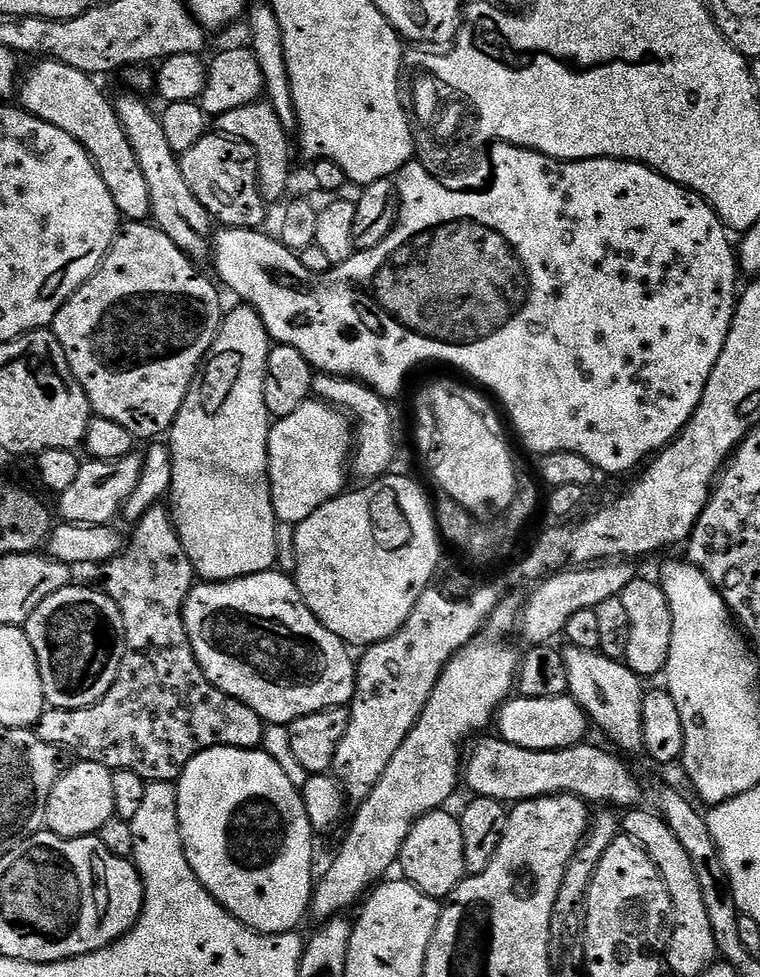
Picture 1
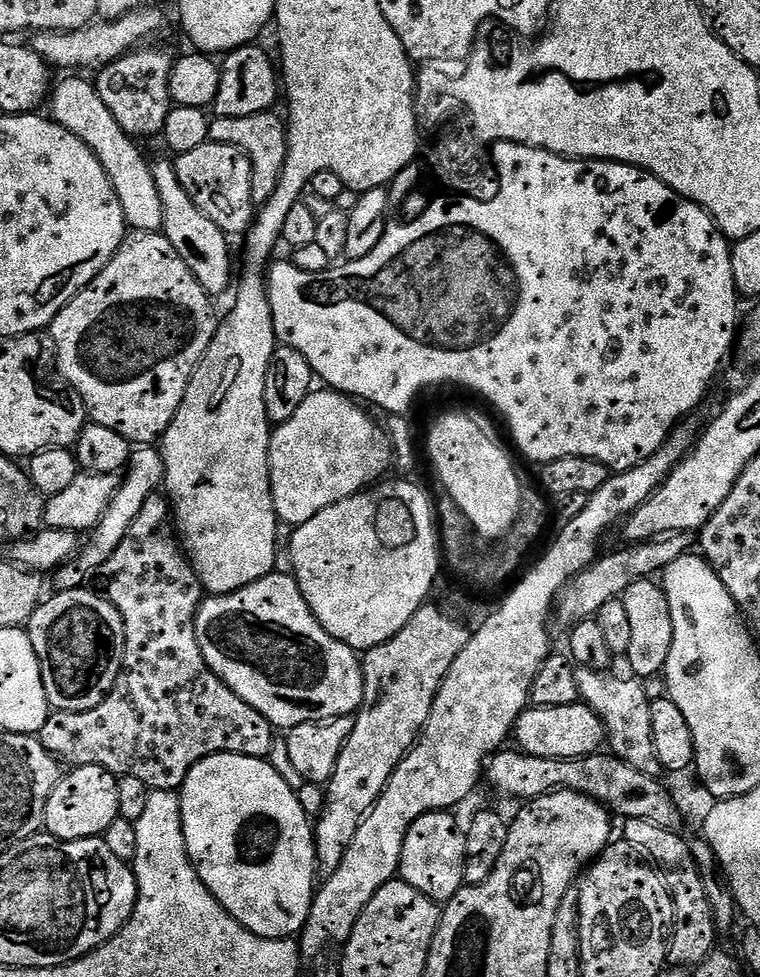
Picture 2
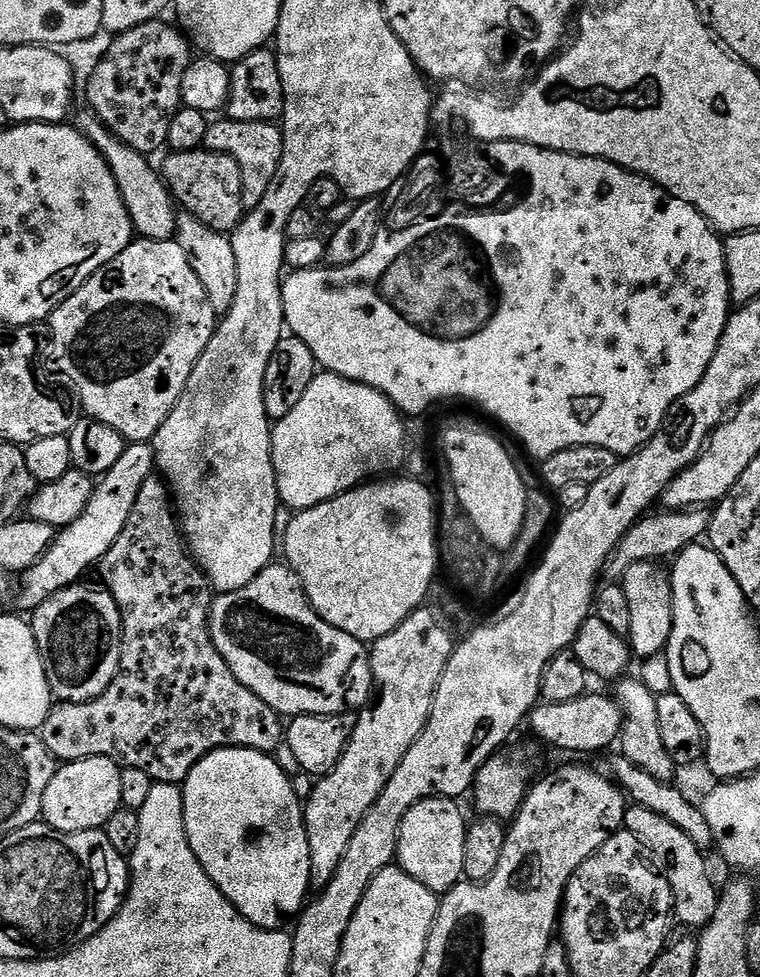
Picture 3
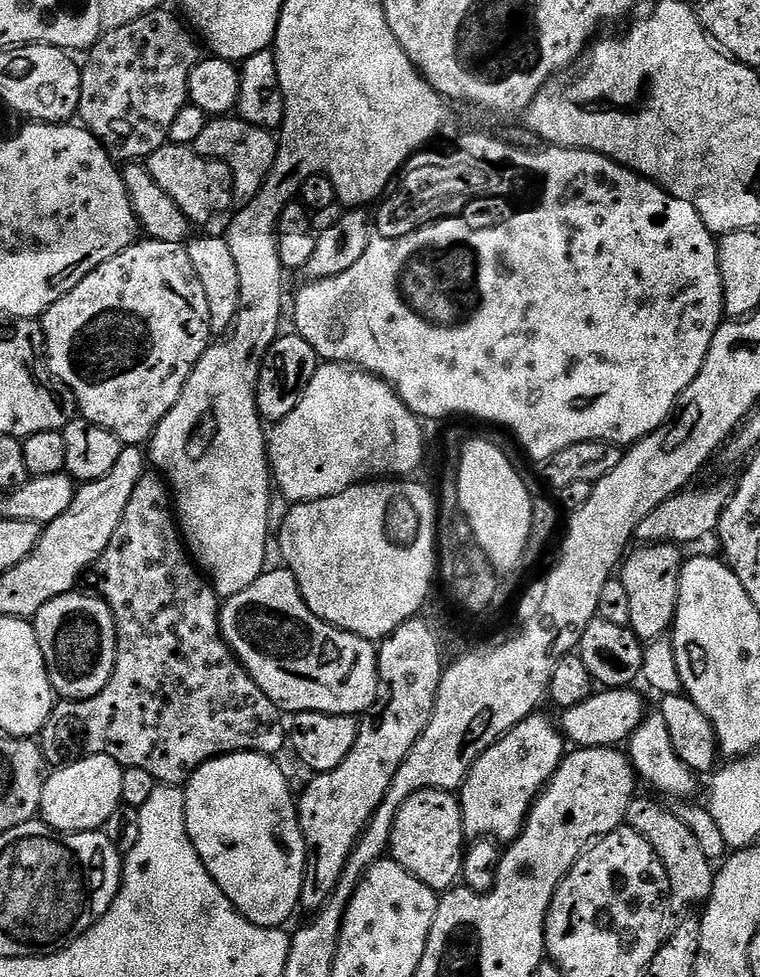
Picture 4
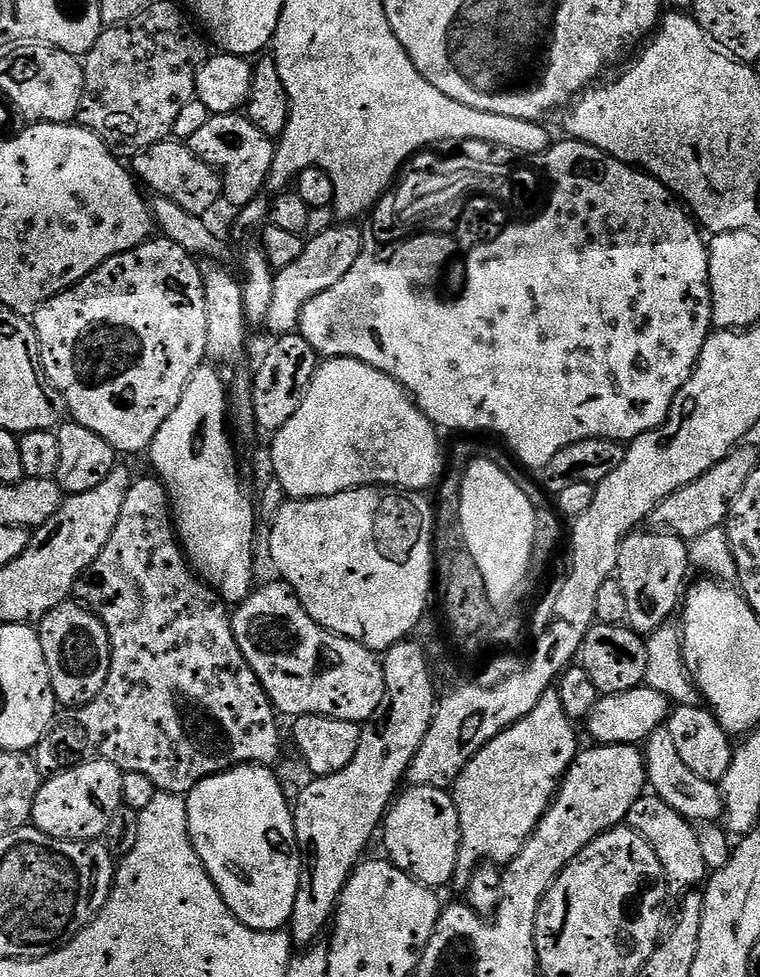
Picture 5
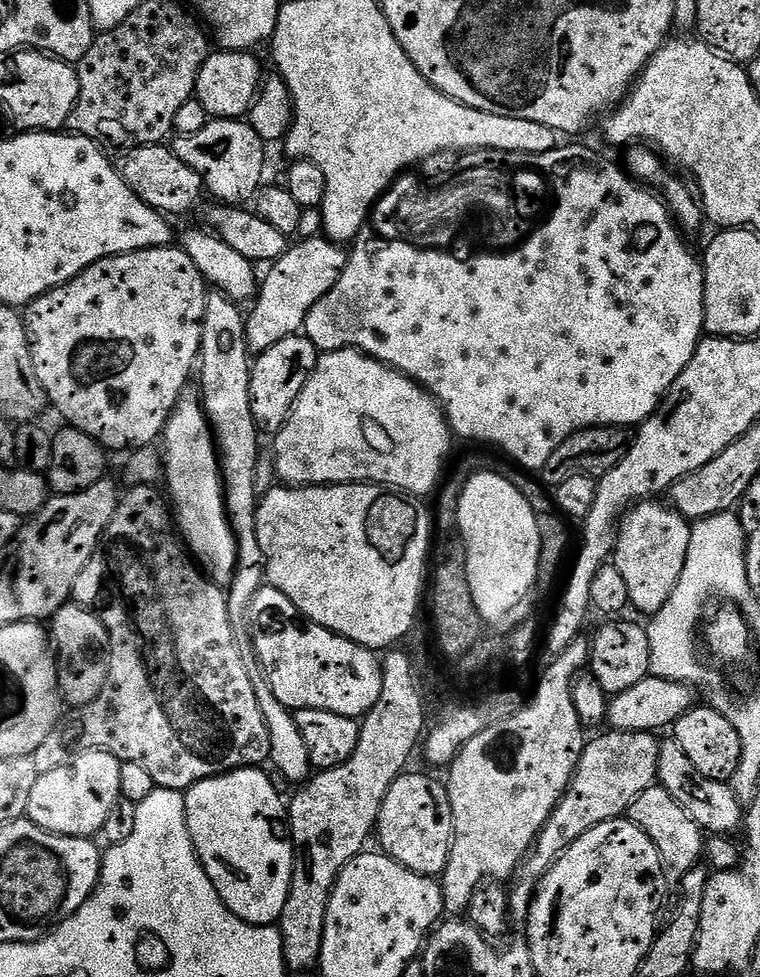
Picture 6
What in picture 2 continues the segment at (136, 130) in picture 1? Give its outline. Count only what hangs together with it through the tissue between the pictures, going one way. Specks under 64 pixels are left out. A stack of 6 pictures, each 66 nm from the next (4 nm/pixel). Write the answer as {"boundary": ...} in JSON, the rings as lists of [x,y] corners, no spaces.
{"boundary":[[[171,159],[160,160],[151,167],[154,186],[158,188],[158,198],[162,202],[162,235],[170,242],[170,246],[174,246],[178,258],[186,262],[194,278],[198,278],[198,282],[208,291],[209,296],[219,298],[234,284],[232,252],[228,249],[229,237],[225,236],[221,228],[214,226],[214,222],[210,222],[210,218],[206,218],[206,214],[202,214],[202,210],[198,210],[194,202],[190,202],[190,194],[182,190],[176,165]]]}

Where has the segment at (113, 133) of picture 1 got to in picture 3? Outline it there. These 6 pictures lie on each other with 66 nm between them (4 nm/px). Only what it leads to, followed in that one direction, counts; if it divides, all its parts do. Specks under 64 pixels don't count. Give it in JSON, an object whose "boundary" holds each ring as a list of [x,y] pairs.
{"boundary":[[[91,110],[77,111],[74,116],[75,127],[102,154],[102,158],[110,166],[114,174],[114,182],[118,182],[118,190],[122,194],[122,202],[126,202],[126,210],[132,219],[132,227],[137,237],[145,240],[170,240],[176,235],[176,217],[178,205],[172,198],[163,175],[152,169],[152,164],[143,152],[136,152],[120,141],[101,120],[97,120]]]}

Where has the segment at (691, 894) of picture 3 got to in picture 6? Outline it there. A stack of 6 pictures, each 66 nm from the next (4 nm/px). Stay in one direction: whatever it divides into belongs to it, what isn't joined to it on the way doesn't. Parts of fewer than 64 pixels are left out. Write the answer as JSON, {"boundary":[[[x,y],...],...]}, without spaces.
{"boundary":[[[658,782],[642,790],[642,794],[634,798],[634,802],[628,807],[626,818],[638,825],[646,838],[650,838],[650,842],[654,842],[669,873],[683,874],[701,863],[706,852],[704,829],[698,826],[698,822],[694,822],[694,818],[690,818],[690,814],[686,814],[686,810],[682,810],[682,806],[678,806],[678,802],[674,802],[674,794],[670,794],[670,790],[666,790]]]}

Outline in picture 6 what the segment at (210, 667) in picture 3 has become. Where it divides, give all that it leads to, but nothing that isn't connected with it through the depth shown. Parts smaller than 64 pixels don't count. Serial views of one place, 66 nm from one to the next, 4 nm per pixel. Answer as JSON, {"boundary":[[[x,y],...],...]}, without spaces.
{"boundary":[[[138,484],[129,487],[127,489],[129,492],[125,491],[121,495],[114,518],[108,524],[108,529],[104,531],[96,552],[86,562],[86,566],[82,566],[74,582],[71,599],[88,612],[97,613],[104,627],[104,633],[108,636],[108,673],[106,682],[102,686],[102,694],[98,694],[94,702],[84,704],[81,708],[72,708],[69,716],[67,713],[50,730],[50,734],[46,734],[42,746],[38,746],[38,750],[32,752],[30,759],[39,774],[50,774],[50,770],[58,770],[62,766],[71,764],[83,752],[101,752],[110,754],[121,764],[144,767],[149,772],[150,778],[154,778],[157,788],[169,788],[175,792],[187,793],[188,789],[203,780],[225,776],[228,772],[237,772],[240,768],[260,768],[269,763],[272,755],[270,730],[266,726],[262,706],[258,706],[258,694],[254,694],[253,669],[248,669],[248,664],[244,661],[244,652],[240,649],[239,638],[236,637],[239,636],[238,629],[234,627],[230,618],[227,591],[208,579],[194,563],[193,557],[186,551],[174,527],[173,513],[166,500],[164,505],[158,489],[159,487],[151,484]]]}

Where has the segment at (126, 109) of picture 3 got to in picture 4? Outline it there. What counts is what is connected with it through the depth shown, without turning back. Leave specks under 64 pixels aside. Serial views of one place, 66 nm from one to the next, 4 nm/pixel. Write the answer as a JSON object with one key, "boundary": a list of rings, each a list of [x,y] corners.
{"boundary":[[[157,10],[142,14],[142,18],[126,26],[107,29],[87,53],[88,61],[83,61],[82,64],[79,123],[101,141],[109,153],[115,154],[124,162],[143,161],[154,154],[154,150],[169,143],[170,125],[190,103],[190,74],[202,59],[201,45],[190,31],[189,25],[175,11],[168,11]]]}

